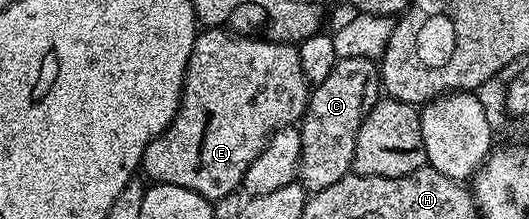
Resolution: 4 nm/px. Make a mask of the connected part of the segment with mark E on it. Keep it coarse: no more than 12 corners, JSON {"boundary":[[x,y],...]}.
{"boundary":[[199,30],[151,184],[235,194],[306,114],[297,46]]}

